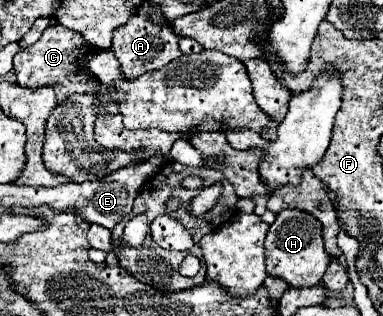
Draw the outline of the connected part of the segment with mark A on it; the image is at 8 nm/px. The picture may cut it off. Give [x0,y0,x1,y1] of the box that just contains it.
[110,16,182,80]

